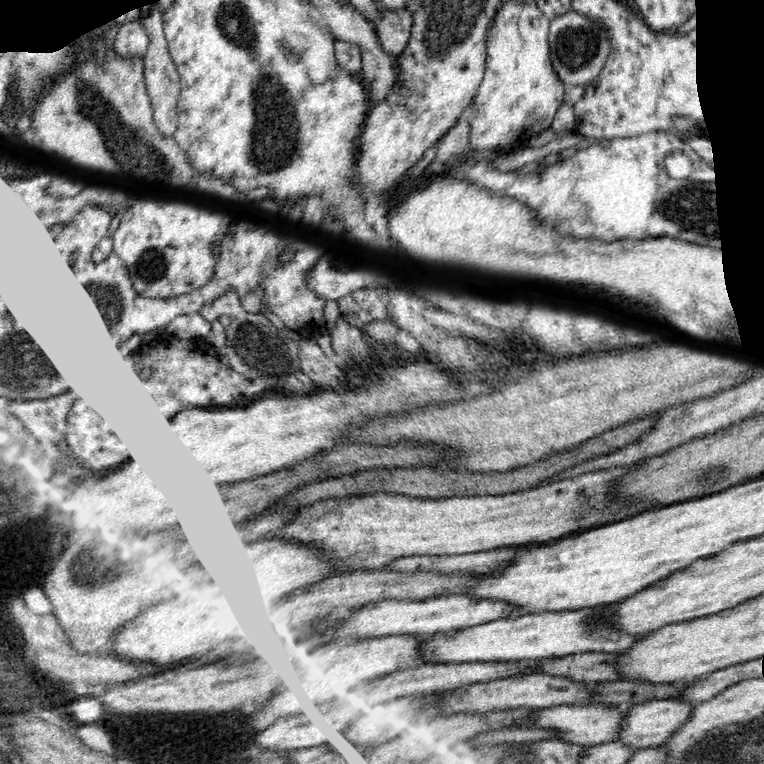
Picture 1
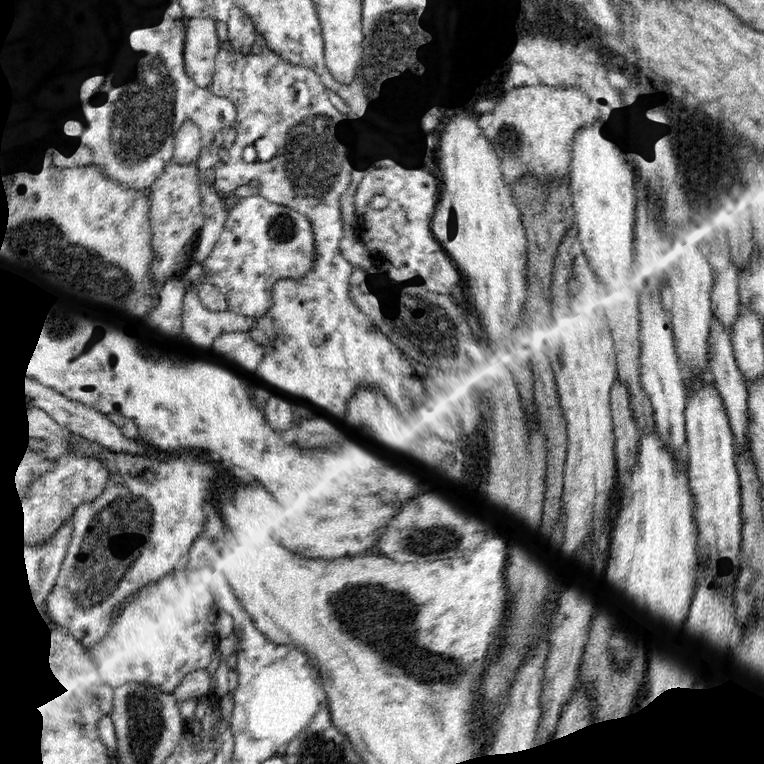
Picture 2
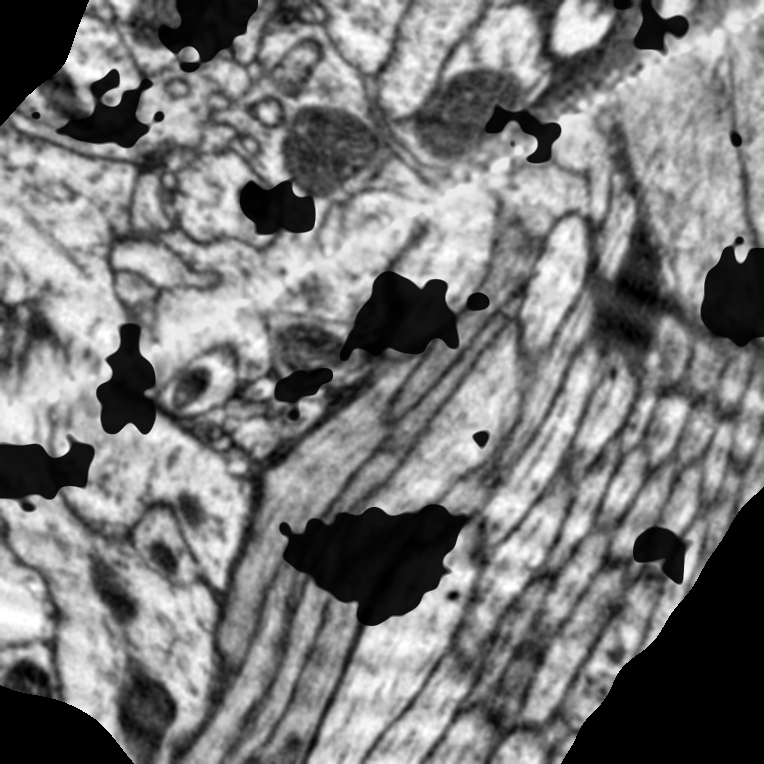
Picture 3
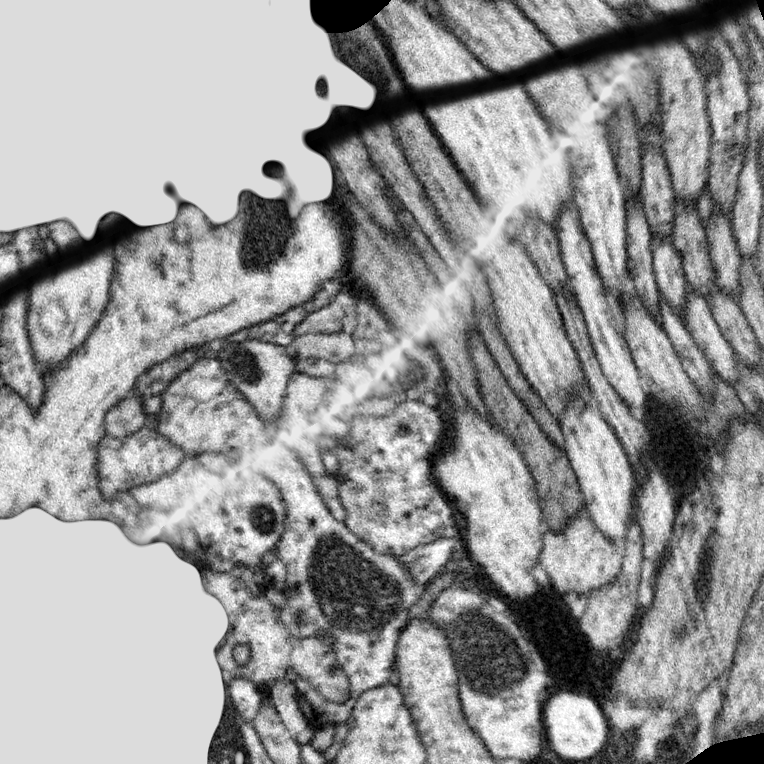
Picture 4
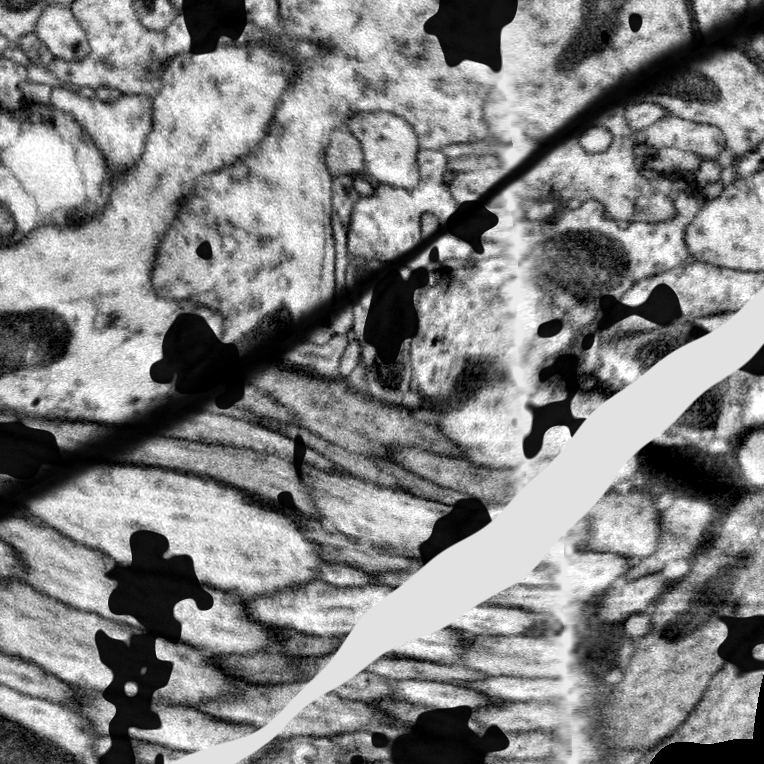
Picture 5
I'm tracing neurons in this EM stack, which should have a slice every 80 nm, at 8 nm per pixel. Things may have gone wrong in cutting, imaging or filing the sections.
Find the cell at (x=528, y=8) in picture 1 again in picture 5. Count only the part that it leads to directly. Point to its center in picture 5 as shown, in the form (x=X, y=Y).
(x=121, y=52)

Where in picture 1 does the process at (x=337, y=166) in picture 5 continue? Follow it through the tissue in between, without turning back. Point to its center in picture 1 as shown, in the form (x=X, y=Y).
(x=94, y=117)

